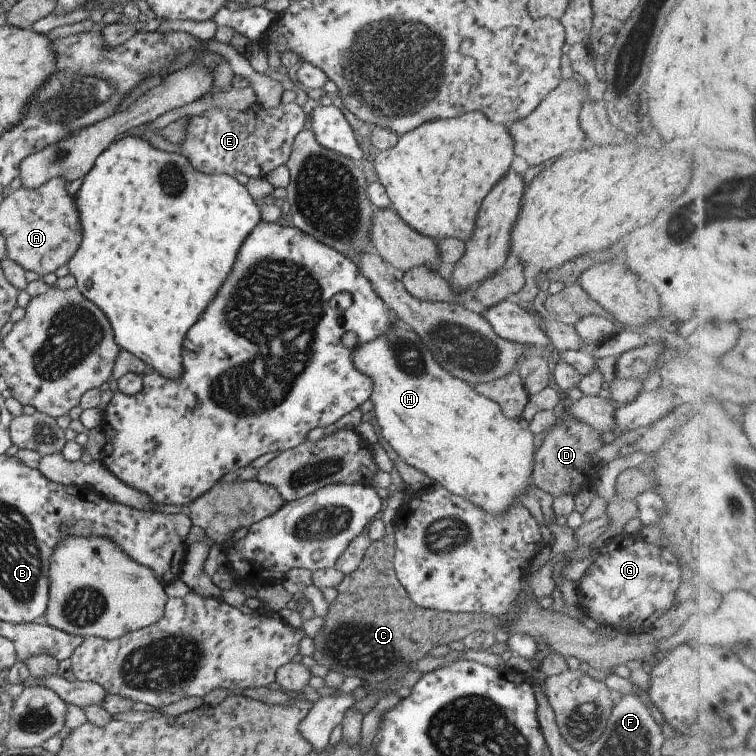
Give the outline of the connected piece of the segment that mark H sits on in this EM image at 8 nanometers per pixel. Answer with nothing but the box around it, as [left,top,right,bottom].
[349,319,534,515]

